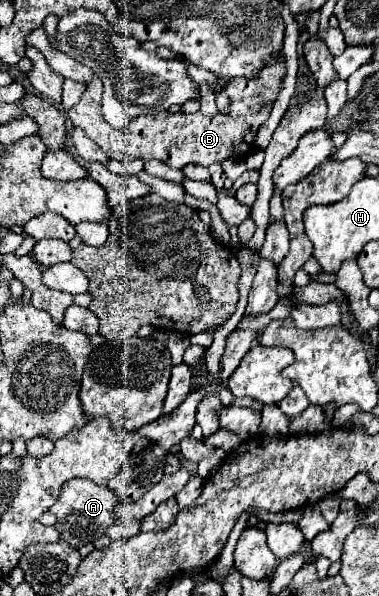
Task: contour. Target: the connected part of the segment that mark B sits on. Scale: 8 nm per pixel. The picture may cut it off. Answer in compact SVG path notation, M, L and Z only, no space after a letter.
M280 54L278 60L268 62L268 66L258 74L258 78L238 78L224 84L224 90L230 98L230 116L218 114L214 118L206 118L202 114L182 114L182 112L158 112L154 116L140 116L132 118L130 124L124 130L118 130L110 126L102 112L100 112L100 98L102 98L102 82L100 78L94 78L90 84L86 84L86 92L80 98L80 102L68 110L68 118L74 122L74 126L82 128L90 140L94 140L112 160L162 160L170 168L182 168L186 164L202 164L210 166L218 160L228 160L234 156L244 156L252 152L254 136L260 128L260 124L266 122L270 108L262 110L258 102L274 102L278 98L280 80L284 76L284 56Z

